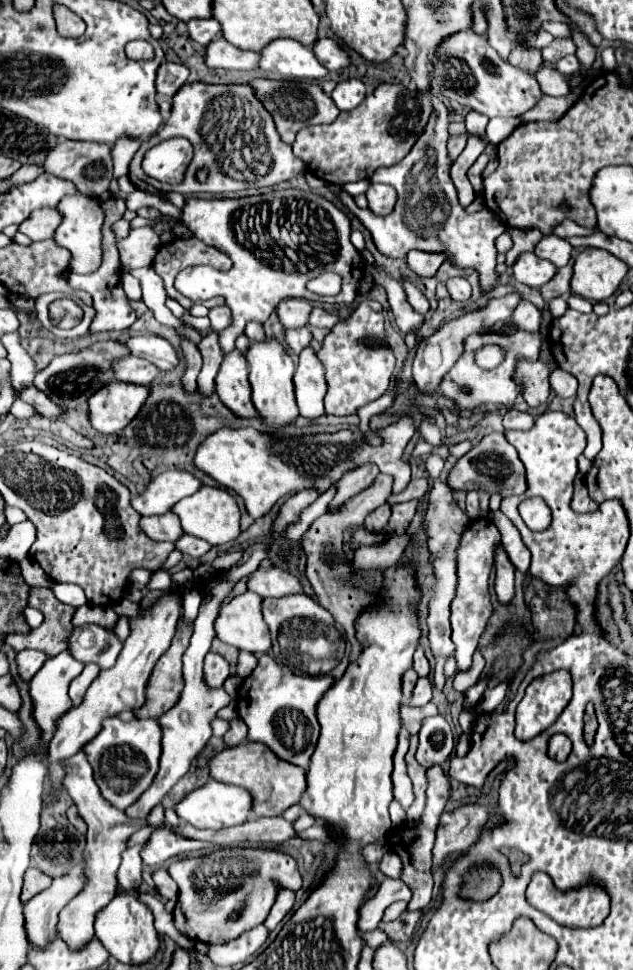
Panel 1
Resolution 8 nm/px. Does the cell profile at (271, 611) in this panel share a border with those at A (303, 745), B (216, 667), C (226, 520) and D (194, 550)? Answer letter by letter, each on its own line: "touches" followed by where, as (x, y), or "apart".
A: touches (276, 658)
B: apart
C: apart
D: apart

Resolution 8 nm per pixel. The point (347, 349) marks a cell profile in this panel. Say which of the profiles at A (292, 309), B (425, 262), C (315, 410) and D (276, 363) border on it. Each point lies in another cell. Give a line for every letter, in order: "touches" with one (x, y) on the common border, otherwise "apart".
A: apart
B: apart
C: touches (325, 379)
D: apart

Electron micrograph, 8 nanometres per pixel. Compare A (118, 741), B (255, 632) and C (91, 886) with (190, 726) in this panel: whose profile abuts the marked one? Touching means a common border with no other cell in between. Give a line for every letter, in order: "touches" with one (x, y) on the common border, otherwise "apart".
A: touches (158, 765)
B: touches (215, 620)
C: touches (134, 816)

